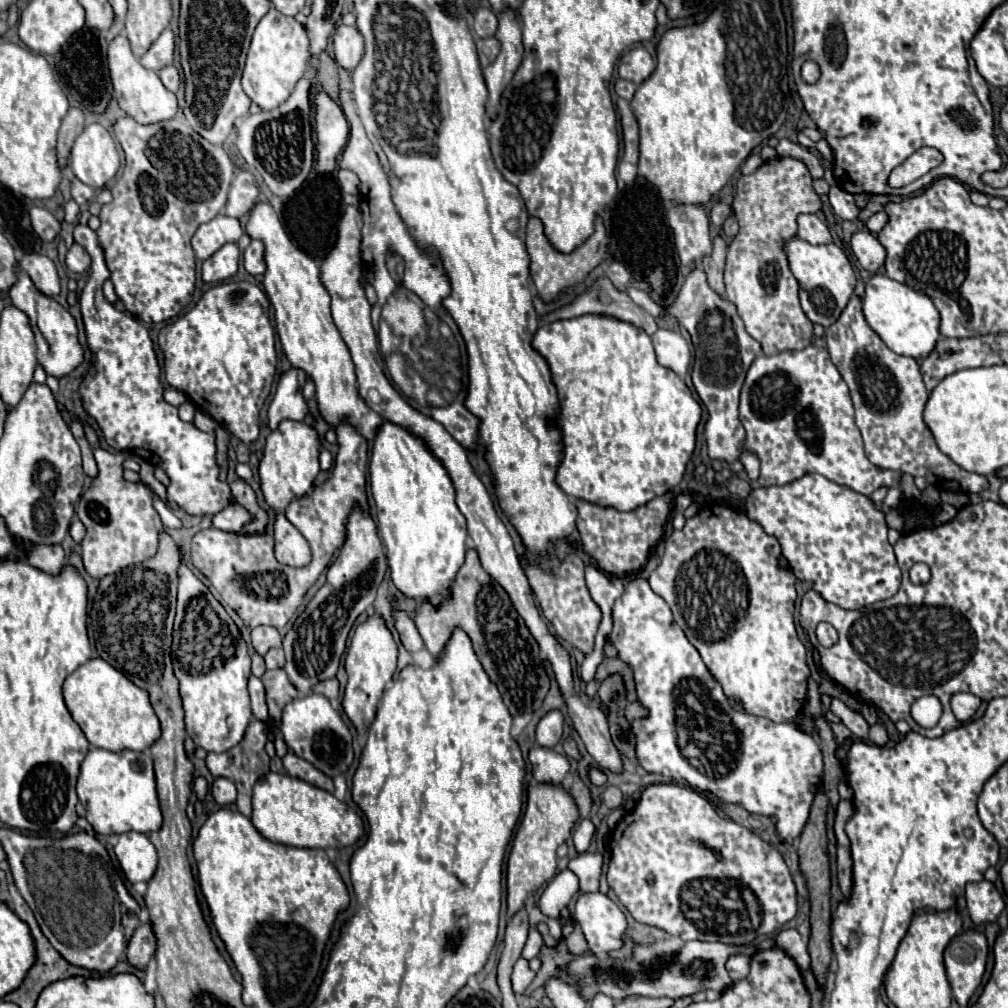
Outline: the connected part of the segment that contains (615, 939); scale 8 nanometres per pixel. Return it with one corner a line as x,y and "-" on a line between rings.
601,892
581,894
575,902
573,916
581,924
593,954
609,954
623,946
627,918
609,896

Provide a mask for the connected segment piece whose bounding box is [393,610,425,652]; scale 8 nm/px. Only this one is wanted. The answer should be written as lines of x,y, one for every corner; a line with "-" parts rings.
395,610
393,614
395,614
395,628
397,628
397,632
401,636
401,642
407,648
407,652
421,650
425,644
423,644
421,636
419,636
419,630
417,630
415,622
405,612
397,612

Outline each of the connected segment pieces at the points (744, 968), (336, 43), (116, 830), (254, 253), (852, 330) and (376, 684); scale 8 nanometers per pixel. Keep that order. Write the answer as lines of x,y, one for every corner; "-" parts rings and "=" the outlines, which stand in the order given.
747,954
729,956
729,960
725,962
725,968
727,968
731,980
743,980
749,974
749,962
751,962
751,956
747,956
=
341,24
333,32
333,50
335,62
351,72
365,54
365,40
355,26
=
91,748
81,764
77,794
79,802
85,806
87,822
97,834
125,834
131,830
149,834
161,828
163,816
155,790
153,758
147,752
109,752
=
251,240
251,244
245,248
243,254
243,266
249,274
257,276
265,272
265,262
263,262
263,244
259,240
=
853,296
849,300
839,320
825,330
825,340
831,362
849,386
855,406
855,422
865,442
865,454
875,466
923,476
937,488
967,494
979,494
989,486
985,476
963,470
937,448
931,430
923,422
923,408
929,400
929,392
923,384
917,360
899,356
883,344
883,340
865,322
861,298
=
373,612
363,624
357,626
351,646
347,650
345,670
347,670
349,682
345,688
343,708
345,708
345,714
351,718
351,722
355,724
355,728
363,730
369,722
373,722
377,702
381,700
381,694
383,694
387,682
393,678
393,674
397,670
397,644
381,614

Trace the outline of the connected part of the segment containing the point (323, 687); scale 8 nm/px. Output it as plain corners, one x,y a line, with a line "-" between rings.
337,678
323,680
323,682
319,682
319,684
313,686
313,692
323,694
323,696
327,696
327,698
337,698
337,696
339,696
339,682
337,682

